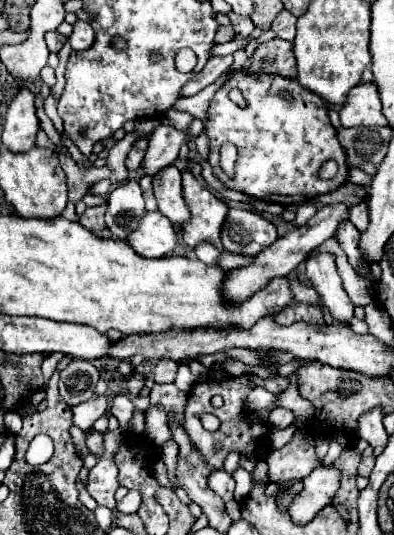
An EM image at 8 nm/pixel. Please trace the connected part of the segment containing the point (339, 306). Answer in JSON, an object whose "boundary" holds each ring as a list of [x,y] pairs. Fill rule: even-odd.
{"boundary":[[[313,250],[305,262],[307,278],[319,292],[323,306],[339,322],[349,322],[353,318],[353,302],[341,286],[341,278],[335,268],[335,256],[331,252]]]}

